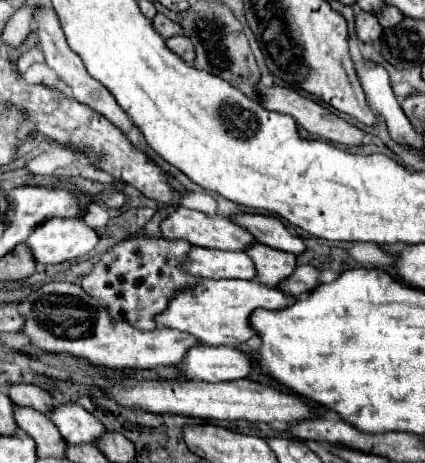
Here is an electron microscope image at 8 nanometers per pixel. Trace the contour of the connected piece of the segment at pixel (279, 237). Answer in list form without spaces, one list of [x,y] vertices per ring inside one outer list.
[[[241,213],[235,219],[237,225],[247,227],[249,233],[253,233],[261,243],[273,247],[273,249],[281,249],[293,255],[301,255],[305,253],[305,243],[301,237],[293,235],[277,217],[269,217],[269,215],[249,215],[249,213]]]

